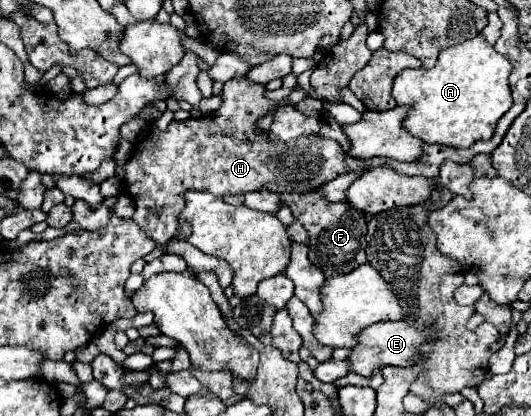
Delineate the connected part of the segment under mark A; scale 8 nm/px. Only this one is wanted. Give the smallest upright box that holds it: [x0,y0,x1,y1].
[393,35,513,147]

